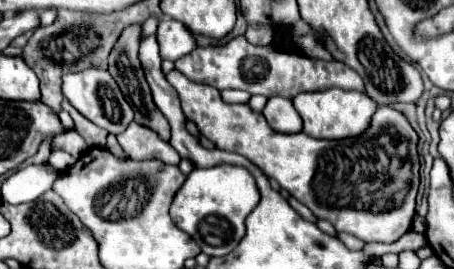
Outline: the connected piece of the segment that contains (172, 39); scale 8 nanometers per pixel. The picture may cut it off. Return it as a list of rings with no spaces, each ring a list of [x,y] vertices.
[[[162,19],[156,31],[156,37],[158,37],[162,59],[178,61],[180,57],[196,49],[194,35],[176,19]]]

